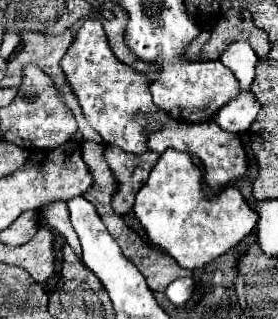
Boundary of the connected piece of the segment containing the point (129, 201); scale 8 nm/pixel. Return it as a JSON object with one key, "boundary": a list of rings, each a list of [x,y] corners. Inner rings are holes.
{"boundary":[[[105,147],[103,157],[113,173],[113,179],[117,181],[117,191],[113,195],[113,211],[117,215],[127,213],[133,207],[135,195],[141,189],[141,185],[147,181],[153,165],[159,159],[159,153],[143,153],[143,155],[133,155],[133,153],[123,153],[121,149],[115,147]]]}

